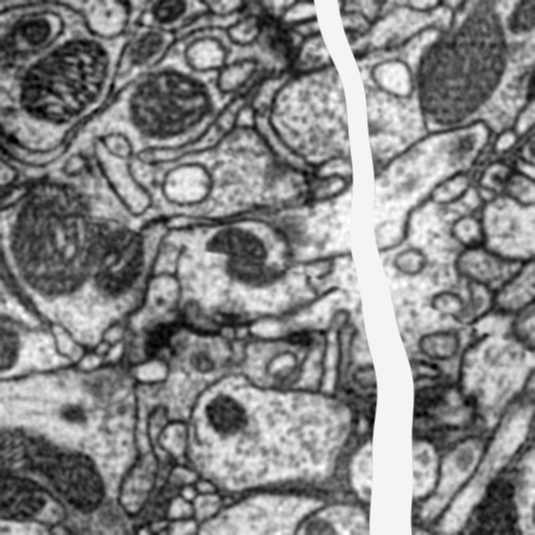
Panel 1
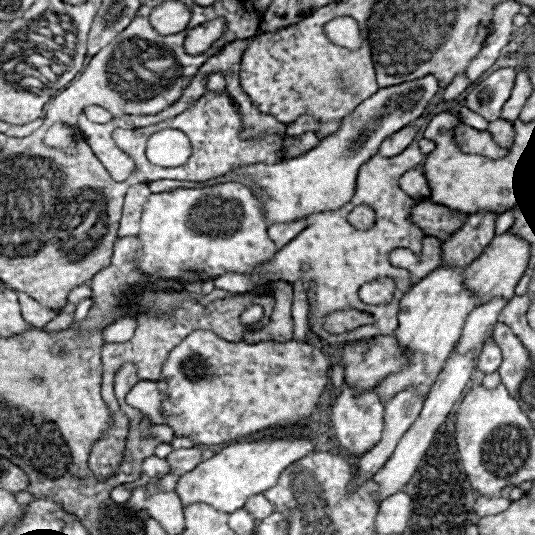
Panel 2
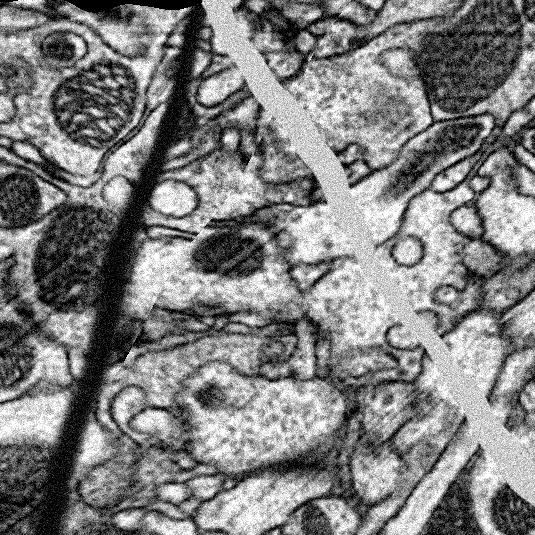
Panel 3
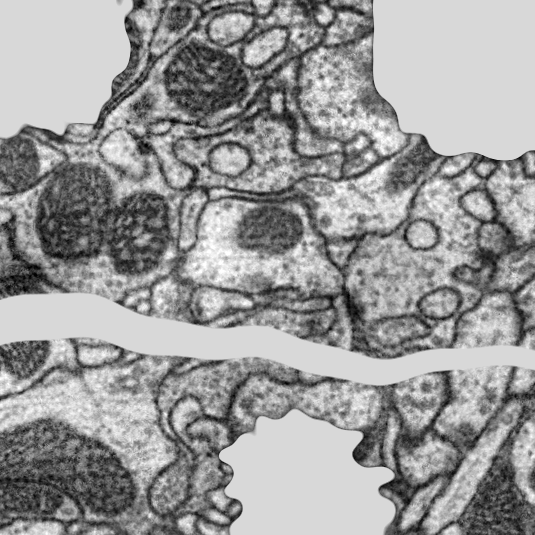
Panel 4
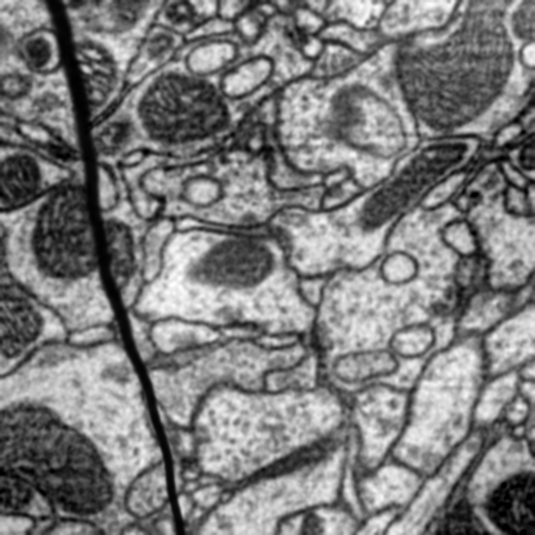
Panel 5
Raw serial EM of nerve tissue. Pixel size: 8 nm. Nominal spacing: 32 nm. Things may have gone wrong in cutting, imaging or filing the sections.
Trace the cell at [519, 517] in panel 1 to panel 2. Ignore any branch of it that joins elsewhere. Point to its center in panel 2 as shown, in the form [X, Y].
[494, 459]

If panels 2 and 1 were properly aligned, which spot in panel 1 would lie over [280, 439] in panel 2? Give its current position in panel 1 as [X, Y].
[299, 489]

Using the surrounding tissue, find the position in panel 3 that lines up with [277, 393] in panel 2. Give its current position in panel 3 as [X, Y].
[296, 430]

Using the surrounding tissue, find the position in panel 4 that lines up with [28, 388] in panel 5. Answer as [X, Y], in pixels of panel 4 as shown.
[43, 403]

